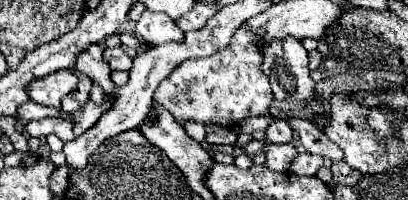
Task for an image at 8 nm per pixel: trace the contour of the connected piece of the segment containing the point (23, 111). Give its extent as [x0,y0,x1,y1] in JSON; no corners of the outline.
[17,102,59,124]

